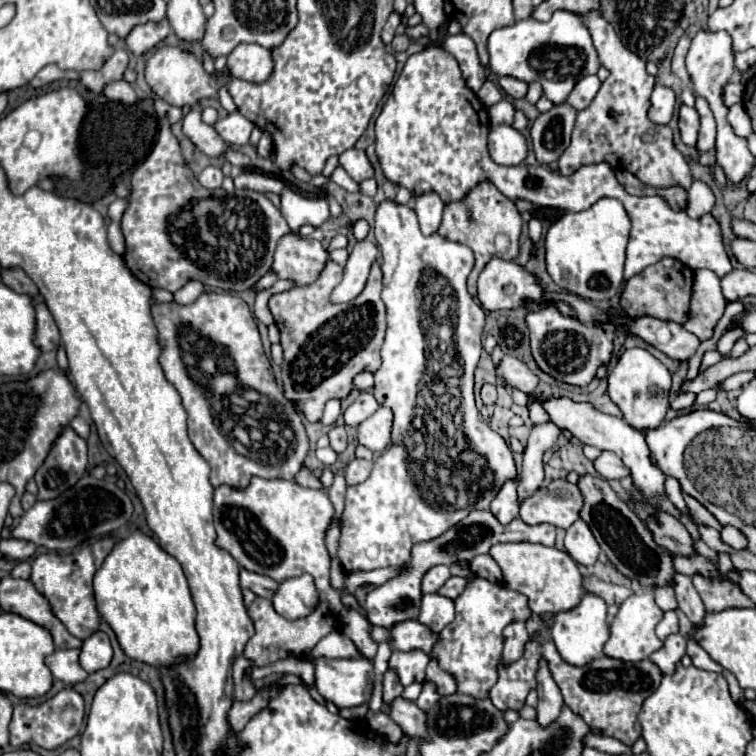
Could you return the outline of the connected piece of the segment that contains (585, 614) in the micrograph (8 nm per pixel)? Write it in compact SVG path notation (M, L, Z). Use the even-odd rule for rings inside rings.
M584 594L582 602L568 610L560 612L552 624L552 640L562 656L572 666L586 666L594 658L602 656L602 648L608 640L608 624L606 624L606 602L594 594Z

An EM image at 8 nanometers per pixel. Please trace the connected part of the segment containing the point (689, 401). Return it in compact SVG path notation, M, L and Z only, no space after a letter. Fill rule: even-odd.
M682 392L676 396L676 400L670 404L674 410L686 410L686 408L692 408L694 406L694 400L696 400L696 394L694 392Z

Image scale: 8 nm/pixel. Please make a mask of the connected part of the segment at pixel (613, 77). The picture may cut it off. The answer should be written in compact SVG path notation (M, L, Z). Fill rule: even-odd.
M596 12L582 16L582 20L592 34L600 64L610 70L610 76L602 82L590 106L578 112L572 142L558 160L560 174L568 176L584 164L606 160L614 168L630 170L644 184L656 188L680 184L688 190L692 184L692 174L686 158L674 146L672 128L666 124L654 124L648 118L654 76L646 72L646 60L642 60L636 52L630 52L622 40L618 40L614 28L610 28L610 24Z

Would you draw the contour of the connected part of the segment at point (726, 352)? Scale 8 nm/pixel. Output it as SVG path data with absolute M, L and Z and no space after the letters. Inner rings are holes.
M740 326L730 328L730 330L728 330L728 332L724 332L724 336L720 338L720 342L718 342L718 352L720 352L722 356L730 356L732 346L734 346L740 338L746 338L746 332L742 332L742 328L740 328Z

